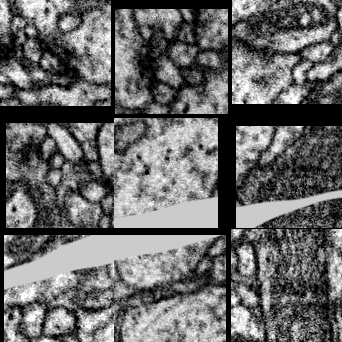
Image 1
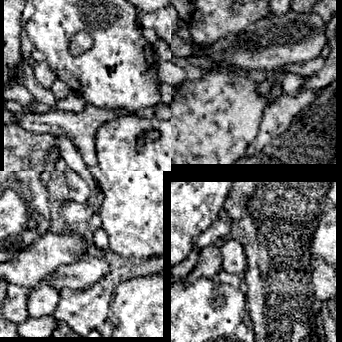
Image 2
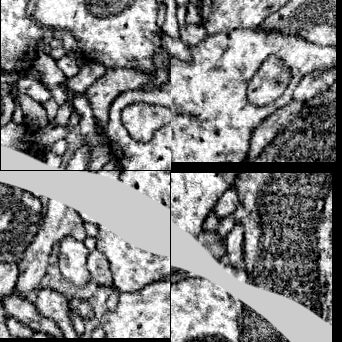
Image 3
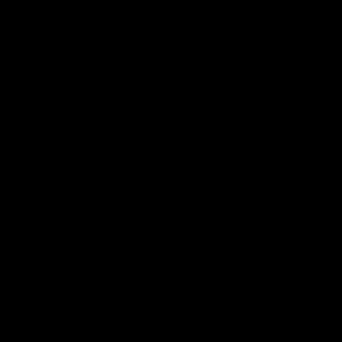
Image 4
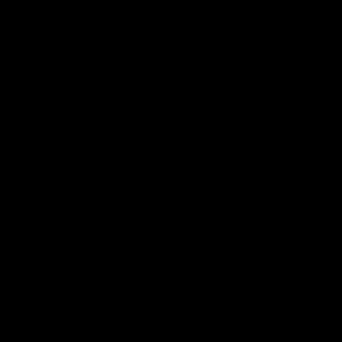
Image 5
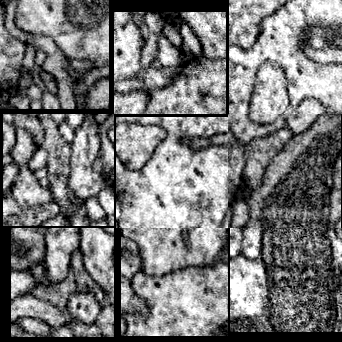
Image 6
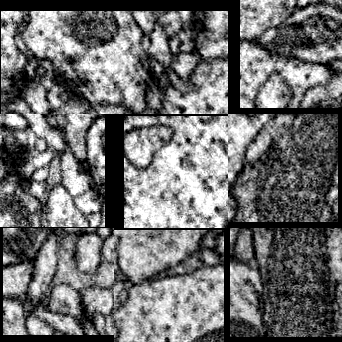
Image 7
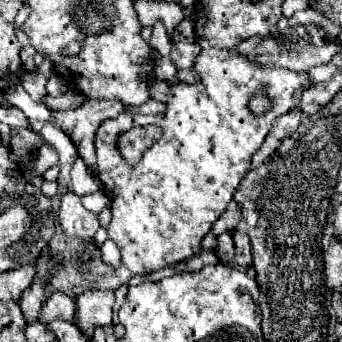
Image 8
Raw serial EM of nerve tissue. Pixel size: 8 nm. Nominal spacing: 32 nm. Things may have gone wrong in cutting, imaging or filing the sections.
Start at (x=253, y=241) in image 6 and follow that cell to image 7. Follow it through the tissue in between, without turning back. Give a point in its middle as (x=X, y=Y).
(x=243, y=247)

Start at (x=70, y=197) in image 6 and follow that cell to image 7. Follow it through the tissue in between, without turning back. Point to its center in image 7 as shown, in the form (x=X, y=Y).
(x=88, y=245)

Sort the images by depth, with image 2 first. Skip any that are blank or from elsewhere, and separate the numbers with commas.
2, 1, 8, 7, 3, 6

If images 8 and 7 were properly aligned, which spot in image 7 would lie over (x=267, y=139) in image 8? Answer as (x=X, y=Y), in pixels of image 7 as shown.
(x=262, y=132)

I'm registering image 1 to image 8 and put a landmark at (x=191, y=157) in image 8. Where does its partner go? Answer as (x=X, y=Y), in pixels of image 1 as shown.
(x=178, y=149)

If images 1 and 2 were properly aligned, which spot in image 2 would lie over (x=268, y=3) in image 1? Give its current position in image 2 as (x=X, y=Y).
(x=259, y=17)

